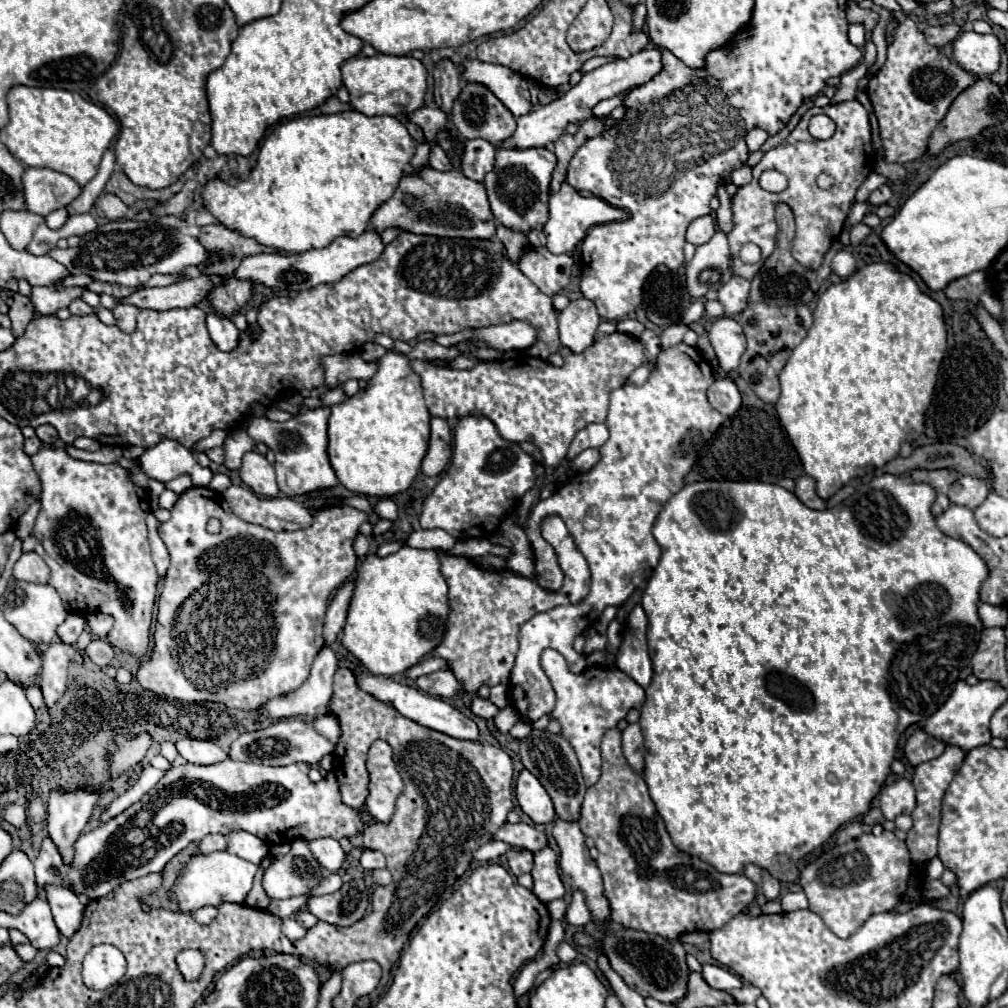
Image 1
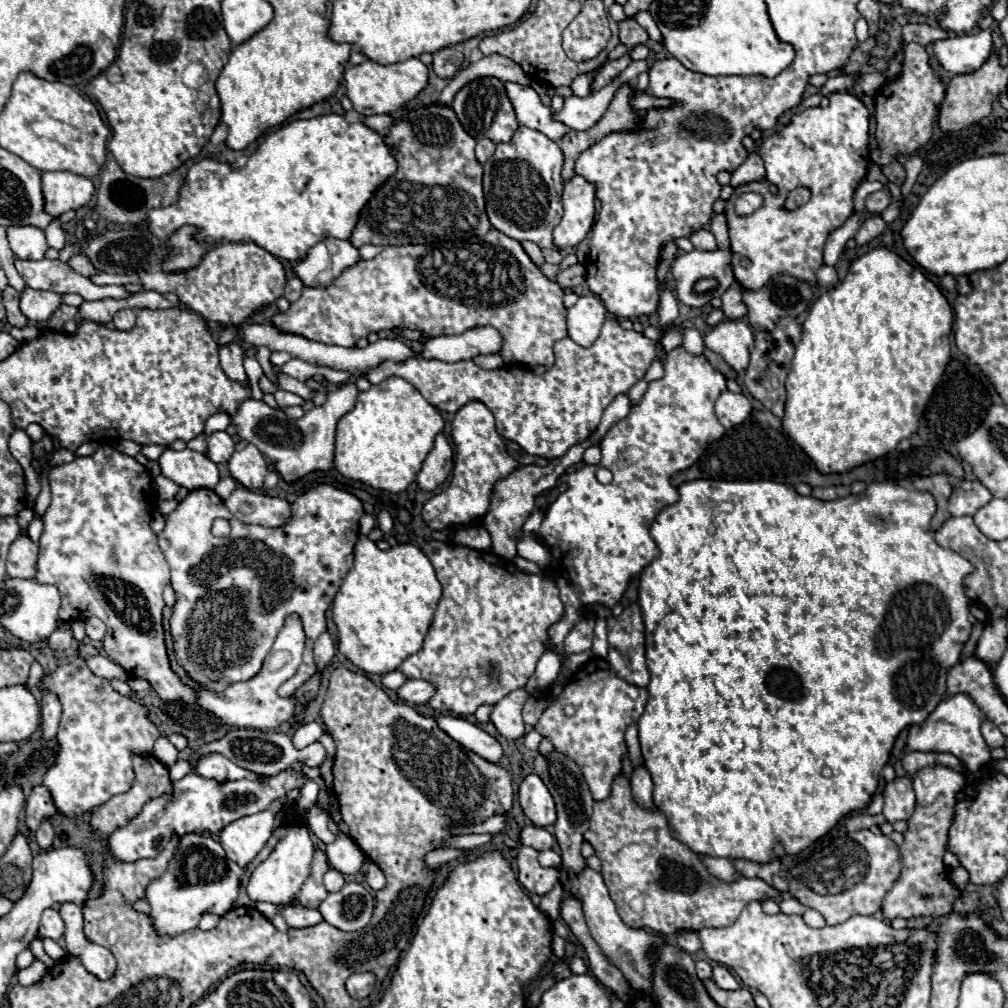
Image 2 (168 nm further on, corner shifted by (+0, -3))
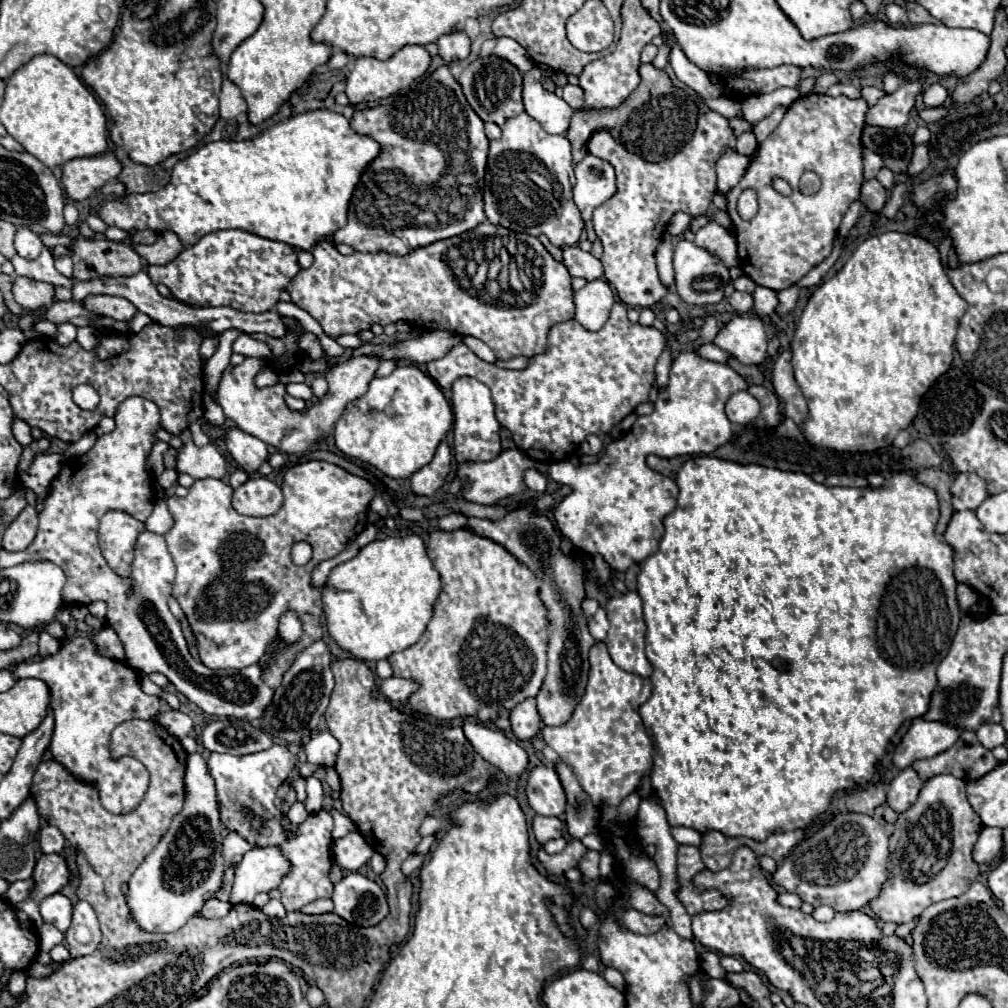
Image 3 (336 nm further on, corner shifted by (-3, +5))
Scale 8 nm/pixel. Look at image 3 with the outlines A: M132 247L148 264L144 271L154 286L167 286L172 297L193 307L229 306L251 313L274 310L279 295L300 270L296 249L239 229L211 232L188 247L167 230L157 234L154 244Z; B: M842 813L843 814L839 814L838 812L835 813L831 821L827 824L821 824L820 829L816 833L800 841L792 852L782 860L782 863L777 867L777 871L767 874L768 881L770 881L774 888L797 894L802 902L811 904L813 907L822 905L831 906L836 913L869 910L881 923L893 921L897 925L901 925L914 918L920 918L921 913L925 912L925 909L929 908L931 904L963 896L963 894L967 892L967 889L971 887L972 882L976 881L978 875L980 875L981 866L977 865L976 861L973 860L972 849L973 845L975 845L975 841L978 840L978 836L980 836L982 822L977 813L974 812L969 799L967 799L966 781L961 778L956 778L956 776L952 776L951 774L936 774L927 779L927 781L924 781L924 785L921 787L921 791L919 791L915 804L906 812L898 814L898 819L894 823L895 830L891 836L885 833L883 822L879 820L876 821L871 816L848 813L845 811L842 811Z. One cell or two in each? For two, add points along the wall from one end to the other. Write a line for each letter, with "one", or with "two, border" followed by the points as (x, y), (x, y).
A: two, border (184, 247), (166, 263), (148, 265)
B: two, border (890, 836), (888, 839), (889, 873), (880, 892), (867, 905), (867, 909)

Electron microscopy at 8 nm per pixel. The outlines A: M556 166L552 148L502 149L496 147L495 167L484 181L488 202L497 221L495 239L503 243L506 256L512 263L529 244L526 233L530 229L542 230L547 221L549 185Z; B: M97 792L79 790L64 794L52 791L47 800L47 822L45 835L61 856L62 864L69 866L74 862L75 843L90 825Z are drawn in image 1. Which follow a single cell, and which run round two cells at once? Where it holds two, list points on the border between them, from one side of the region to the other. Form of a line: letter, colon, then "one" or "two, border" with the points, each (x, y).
A: two, border (497, 224), (505, 224), (525, 234)
B: one

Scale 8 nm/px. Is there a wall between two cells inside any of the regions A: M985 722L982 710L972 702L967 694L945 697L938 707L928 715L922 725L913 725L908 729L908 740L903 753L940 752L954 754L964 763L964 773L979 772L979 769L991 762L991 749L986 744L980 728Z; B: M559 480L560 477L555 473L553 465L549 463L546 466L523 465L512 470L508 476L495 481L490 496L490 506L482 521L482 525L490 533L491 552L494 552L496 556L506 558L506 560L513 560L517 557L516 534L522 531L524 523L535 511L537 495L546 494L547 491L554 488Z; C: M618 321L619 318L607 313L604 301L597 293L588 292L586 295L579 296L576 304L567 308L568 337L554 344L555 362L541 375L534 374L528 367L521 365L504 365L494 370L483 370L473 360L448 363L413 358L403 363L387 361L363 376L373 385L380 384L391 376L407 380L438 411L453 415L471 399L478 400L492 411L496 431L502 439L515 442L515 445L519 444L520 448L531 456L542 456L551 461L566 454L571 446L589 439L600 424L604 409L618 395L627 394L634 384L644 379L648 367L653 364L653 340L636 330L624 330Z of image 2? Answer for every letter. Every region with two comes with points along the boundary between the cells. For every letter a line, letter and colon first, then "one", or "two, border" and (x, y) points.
A: one
B: one
C: two, border (608, 314), (604, 318), (597, 337), (590, 345), (579, 345), (568, 337)

